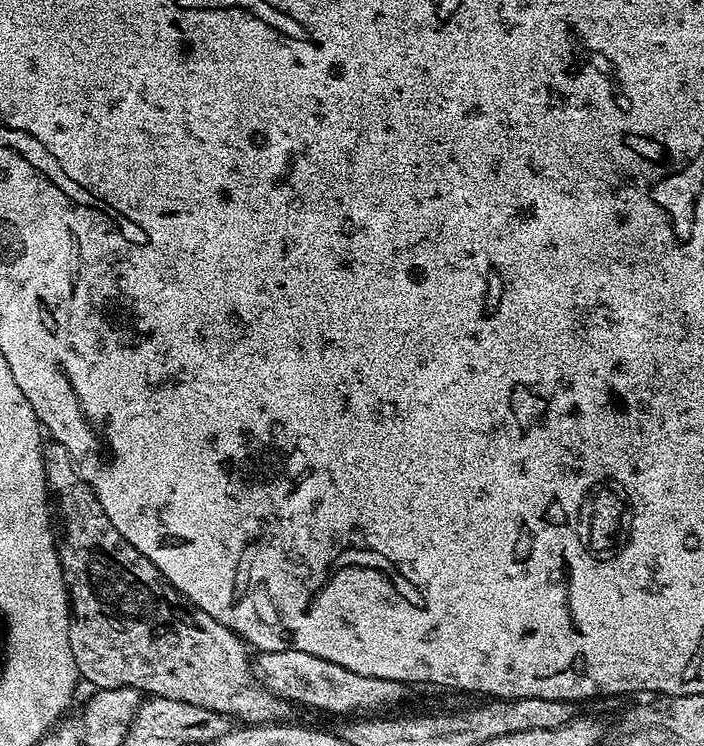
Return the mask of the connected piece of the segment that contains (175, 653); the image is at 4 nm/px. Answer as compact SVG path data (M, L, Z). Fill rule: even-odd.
M49 439L43 447L42 462L44 463L44 473L48 479L50 504L54 509L56 553L60 559L64 585L68 587L68 599L70 601L70 619L68 621L70 654L74 654L77 673L83 679L85 676L92 683L91 687L93 689L136 688L139 692L148 696L174 698L174 702L190 702L190 706L202 706L202 710L214 710L214 714L222 714L228 717L229 720L239 722L244 726L249 724L279 724L291 721L293 719L293 705L289 701L283 700L282 697L275 696L273 692L269 692L260 683L254 671L253 657L251 655L248 657L248 652L250 653L249 645L241 640L236 633L231 632L226 626L222 626L222 622L210 618L210 614L206 614L202 609L193 608L185 603L180 593L162 579L159 570L154 566L154 562L150 562L150 558L146 558L138 550L134 550L134 546L130 546L130 542L126 542L126 538L122 538L122 534L118 534L118 530L114 530L114 522L110 522L110 518L106 518L106 510L102 510L94 490L80 477L80 471L72 463L66 446L62 446L57 440Z

